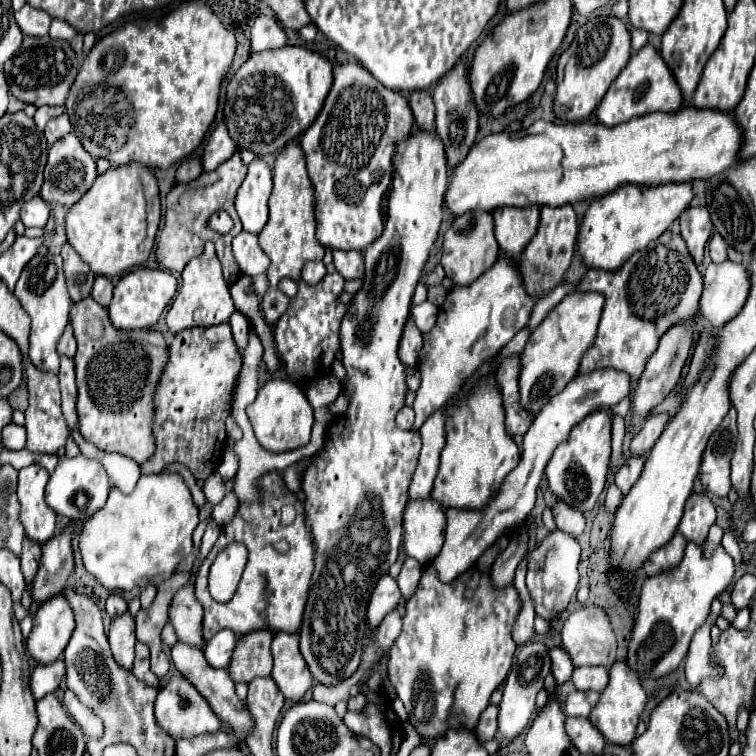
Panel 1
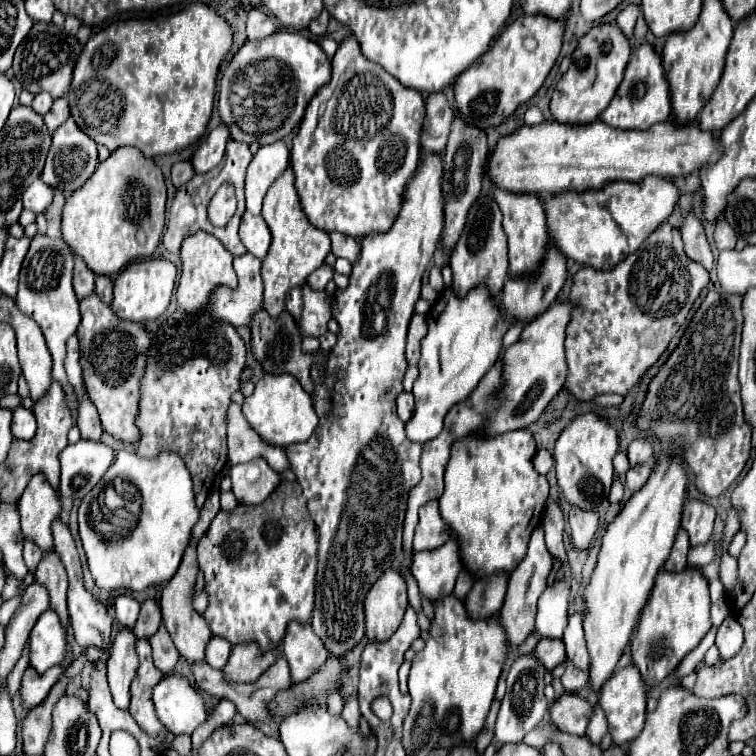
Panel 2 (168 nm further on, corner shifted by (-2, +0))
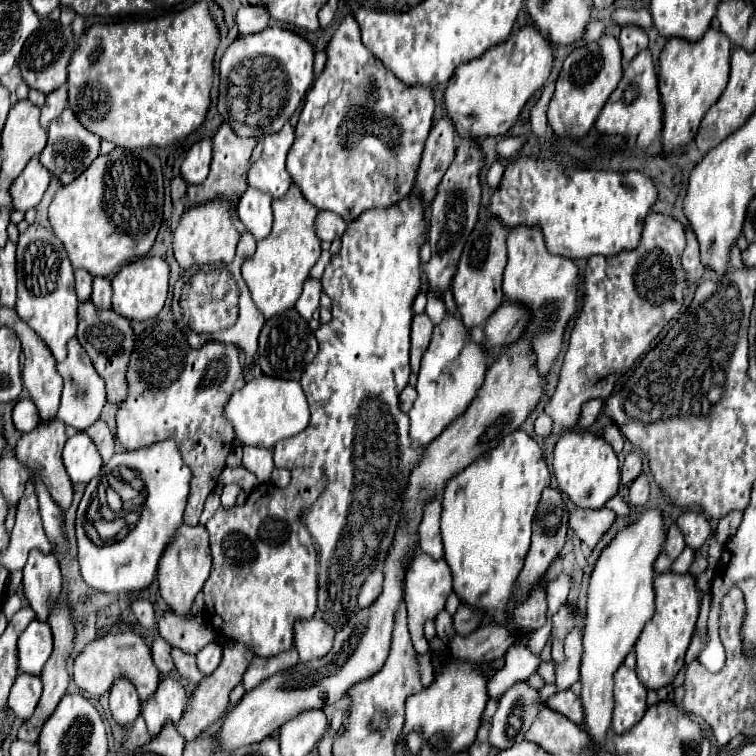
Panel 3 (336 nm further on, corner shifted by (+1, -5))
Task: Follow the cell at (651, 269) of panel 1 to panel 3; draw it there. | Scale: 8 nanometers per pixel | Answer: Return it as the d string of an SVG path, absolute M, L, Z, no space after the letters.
M649 213L643 227L643 237L637 249L623 251L615 257L595 255L589 259L583 273L583 295L581 311L575 319L569 337L569 349L565 353L565 363L561 369L559 385L545 405L545 413L553 419L553 433L561 433L573 427L581 415L583 403L589 399L607 399L623 375L641 361L641 357L653 347L659 333L669 325L669 321L679 313L685 297L687 275L681 267L681 255L685 249L685 229L673 217Z

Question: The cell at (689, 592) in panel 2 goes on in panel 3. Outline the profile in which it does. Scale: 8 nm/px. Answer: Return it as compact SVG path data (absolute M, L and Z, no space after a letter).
M661 573L655 577L655 615L645 625L637 645L637 677L647 689L661 689L671 685L677 671L683 667L685 651L695 633L695 623L699 617L699 601L701 593L697 589L697 581L691 573Z

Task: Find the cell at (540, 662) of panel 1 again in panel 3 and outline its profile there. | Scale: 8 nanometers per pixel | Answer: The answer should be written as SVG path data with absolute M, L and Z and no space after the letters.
M527 681L511 685L509 691L499 699L497 713L491 721L489 743L499 751L521 743L527 727L531 727L535 715L539 715L539 707L543 707L543 699Z

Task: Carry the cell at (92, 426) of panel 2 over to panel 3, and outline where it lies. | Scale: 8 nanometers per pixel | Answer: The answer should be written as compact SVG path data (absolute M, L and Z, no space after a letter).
M97 419L91 427L85 429L85 433L87 433L87 435L93 439L93 443L97 445L97 451L99 451L103 463L107 463L107 461L113 457L113 453L115 453L115 443L113 443L113 435L111 435L109 427L107 427L101 419Z

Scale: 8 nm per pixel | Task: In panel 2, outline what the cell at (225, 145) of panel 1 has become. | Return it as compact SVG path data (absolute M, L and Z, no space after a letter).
M220 124L218 128L214 128L214 130L204 138L204 142L202 142L202 144L196 148L196 152L192 154L192 166L194 166L194 170L196 170L198 174L212 170L212 168L222 160L222 156L224 156L224 146L226 146L228 138L230 138L230 134L228 134L226 126L222 126L222 124Z

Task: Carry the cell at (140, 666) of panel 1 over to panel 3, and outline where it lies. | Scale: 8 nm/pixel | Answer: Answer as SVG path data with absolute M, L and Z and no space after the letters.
M105 635L103 639L91 641L83 649L83 653L75 657L73 681L87 697L101 697L105 691L111 689L113 679L117 679L119 675L125 675L135 685L141 703L147 703L151 693L155 693L155 687L159 685L159 671L153 665L151 649L139 635Z

